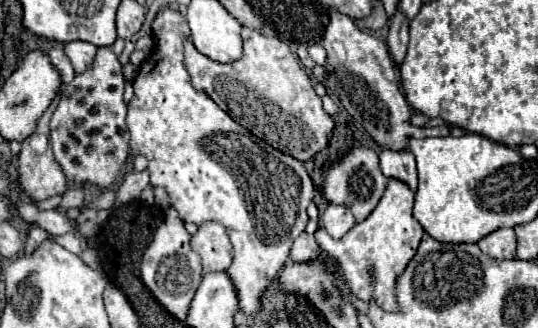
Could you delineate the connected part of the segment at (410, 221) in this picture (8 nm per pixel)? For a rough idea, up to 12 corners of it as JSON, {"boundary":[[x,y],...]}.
{"boundary":[[390,178],[364,222],[320,248],[352,294],[398,310],[394,286],[424,234],[412,190]]}

